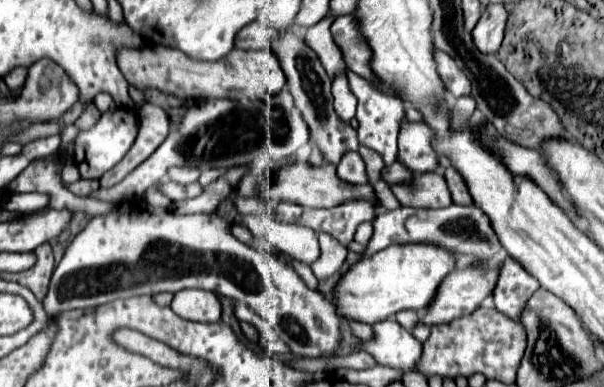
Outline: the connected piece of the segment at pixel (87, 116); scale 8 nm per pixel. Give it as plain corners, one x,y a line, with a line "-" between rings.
89,103
85,109
83,109
83,113
81,113
81,117
77,119
77,125
81,127
81,129
87,129
87,127
93,127
95,123
97,123
97,119
99,119
99,109
93,105
93,103

